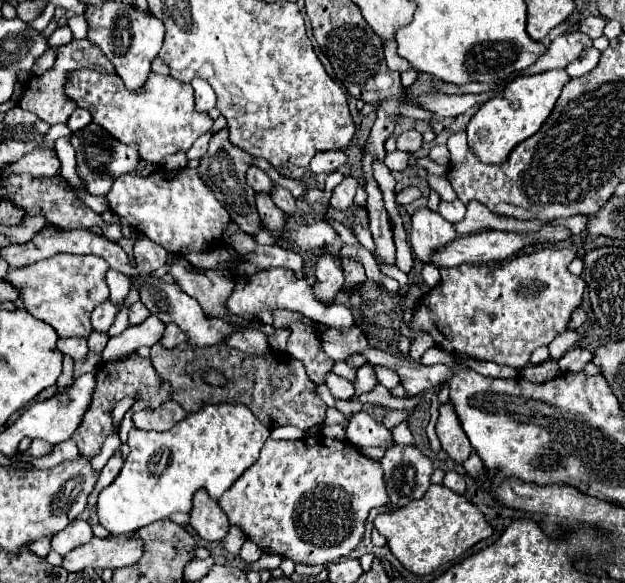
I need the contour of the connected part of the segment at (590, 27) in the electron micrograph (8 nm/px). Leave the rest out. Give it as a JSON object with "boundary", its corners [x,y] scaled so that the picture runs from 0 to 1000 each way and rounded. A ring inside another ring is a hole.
{"boundary":[[[941,27],[941,31],[928,34],[928,51],[934,58],[941,58],[947,69],[957,65],[957,62],[963,62],[966,45],[970,45],[970,34],[963,27]]]}

